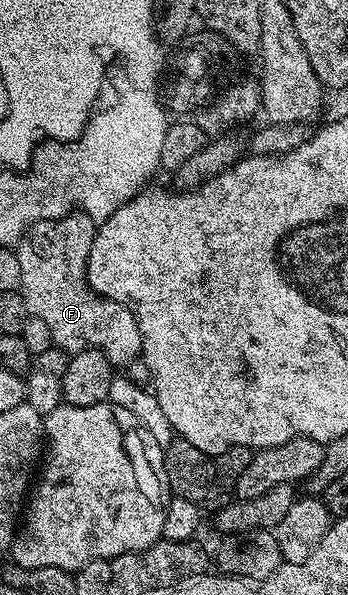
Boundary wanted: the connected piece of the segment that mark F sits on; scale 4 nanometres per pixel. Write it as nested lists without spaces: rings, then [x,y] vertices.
[[[76,209],[70,215],[61,215],[57,219],[40,219],[29,227],[18,244],[16,256],[22,265],[22,281],[19,292],[28,306],[29,315],[42,317],[50,328],[53,344],[65,353],[75,353],[86,349],[98,349],[111,361],[113,368],[124,369],[129,363],[141,358],[142,337],[134,317],[120,303],[112,299],[102,299],[88,286],[88,258],[90,245],[96,236],[97,224]]]

